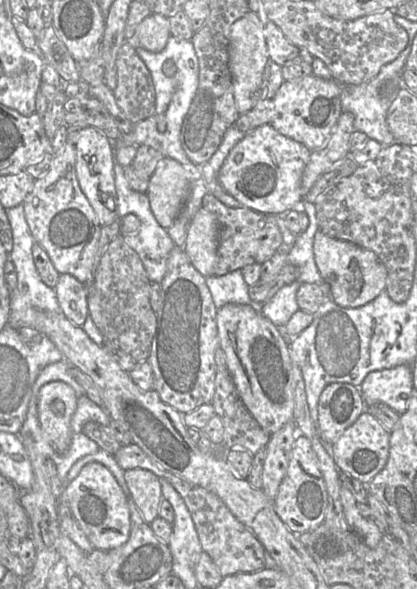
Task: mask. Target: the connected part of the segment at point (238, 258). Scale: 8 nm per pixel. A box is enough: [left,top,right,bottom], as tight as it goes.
[202,192,285,276]

